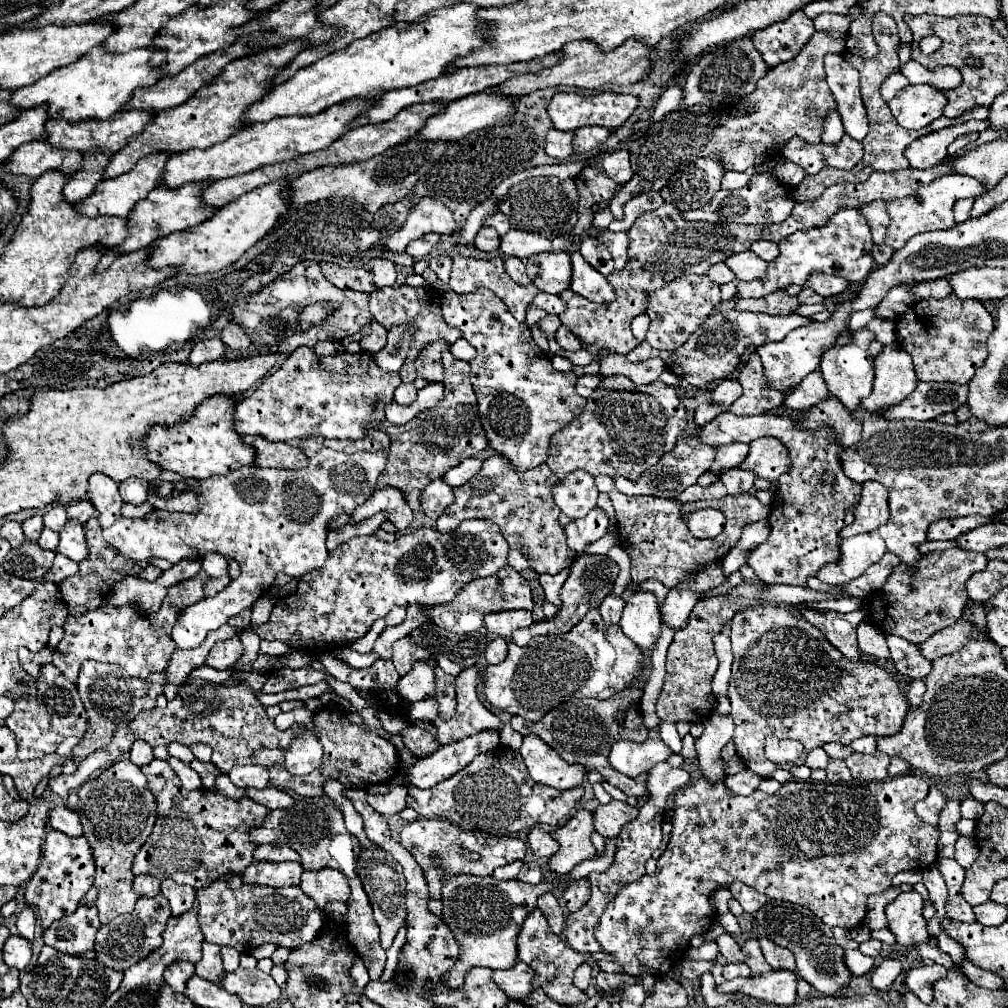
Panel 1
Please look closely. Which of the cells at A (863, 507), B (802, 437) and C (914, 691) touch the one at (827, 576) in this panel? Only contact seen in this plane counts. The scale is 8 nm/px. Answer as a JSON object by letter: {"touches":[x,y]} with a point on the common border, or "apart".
{"A":{"touches":[858,533]},"B":{"touches":[832,561]},"C":"apart"}

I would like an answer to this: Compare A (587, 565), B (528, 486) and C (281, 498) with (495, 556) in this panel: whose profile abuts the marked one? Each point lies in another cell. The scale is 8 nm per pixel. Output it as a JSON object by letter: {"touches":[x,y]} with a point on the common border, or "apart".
{"A":"apart","B":{"touches":[478,518]},"C":{"touches":[316,569]}}

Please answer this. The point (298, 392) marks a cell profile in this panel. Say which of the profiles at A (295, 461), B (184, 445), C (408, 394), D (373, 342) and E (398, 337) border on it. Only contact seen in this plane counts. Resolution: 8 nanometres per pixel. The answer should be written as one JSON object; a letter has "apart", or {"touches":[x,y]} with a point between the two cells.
{"A":{"touches":[268,439]},"B":{"touches":[233,420]},"C":{"touches":[395,390]},"D":{"touches":[367,352]},"E":{"touches":[382,369]}}

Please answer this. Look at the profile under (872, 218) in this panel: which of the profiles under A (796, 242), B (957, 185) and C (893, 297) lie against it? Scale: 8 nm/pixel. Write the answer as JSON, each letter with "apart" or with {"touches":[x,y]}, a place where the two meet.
{"A":{"touches":[867,225]},"B":{"touches":[888,222]},"C":"apart"}

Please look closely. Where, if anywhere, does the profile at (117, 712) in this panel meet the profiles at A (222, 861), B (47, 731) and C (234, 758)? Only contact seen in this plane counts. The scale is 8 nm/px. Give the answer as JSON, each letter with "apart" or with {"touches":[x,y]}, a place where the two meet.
{"A":"apart","B":{"touches":[84,710]},"C":{"touches":[115,730]}}

